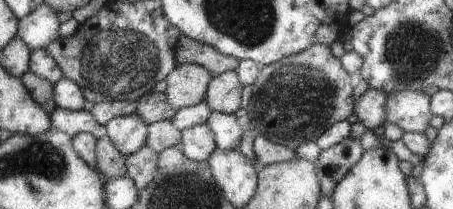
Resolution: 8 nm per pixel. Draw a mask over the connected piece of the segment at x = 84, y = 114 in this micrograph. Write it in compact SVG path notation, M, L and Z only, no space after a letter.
M56 107L50 113L51 128L60 132L68 133L74 138L80 133L93 134L97 139L107 136L107 128L92 116L90 109L84 108L79 111L69 111L62 107Z

